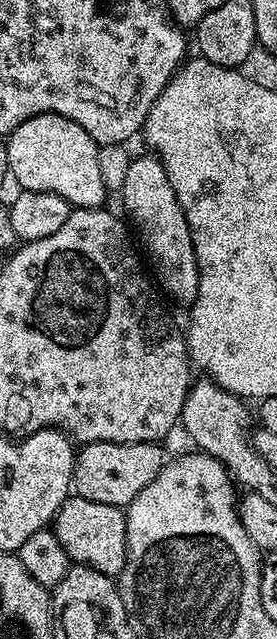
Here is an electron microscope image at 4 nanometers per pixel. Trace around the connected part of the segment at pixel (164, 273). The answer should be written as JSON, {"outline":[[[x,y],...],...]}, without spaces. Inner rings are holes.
{"outline":[[[136,155],[132,159],[125,178],[121,199],[123,199],[123,208],[127,211],[126,219],[130,221],[133,228],[133,223],[135,223],[134,231],[137,233],[138,243],[140,245],[143,243],[147,247],[148,254],[151,255],[152,269],[150,268],[150,271],[153,276],[153,271],[155,271],[154,279],[162,295],[168,301],[176,300],[183,306],[190,306],[197,298],[199,267],[197,254],[193,250],[189,222],[185,222],[181,202],[177,202],[177,194],[173,186],[169,184],[169,174],[165,174],[165,166],[159,161],[158,156],[146,155]],[[137,231],[139,231],[139,236]]]}

